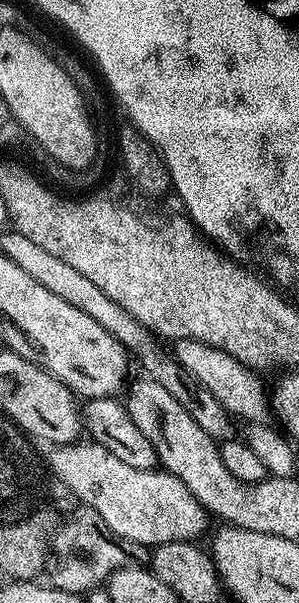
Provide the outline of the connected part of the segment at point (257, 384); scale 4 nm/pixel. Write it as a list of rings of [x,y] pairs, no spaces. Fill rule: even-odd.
[[[175,340],[174,357],[185,375],[190,376],[201,387],[204,387],[227,413],[233,417],[240,417],[241,421],[262,422],[270,414],[270,398],[267,389],[251,367],[244,366],[229,353],[221,349],[214,349],[210,345],[196,340]]]

